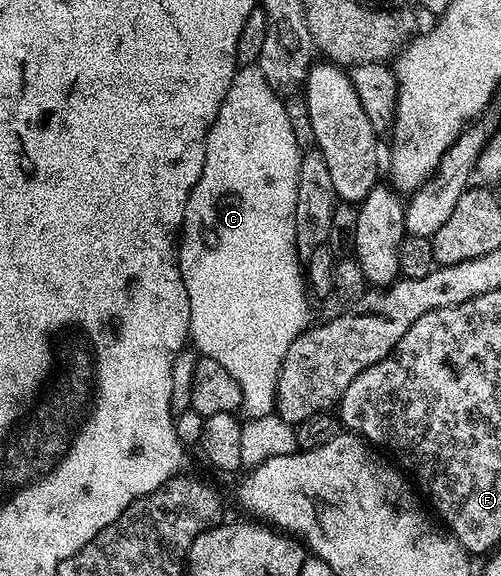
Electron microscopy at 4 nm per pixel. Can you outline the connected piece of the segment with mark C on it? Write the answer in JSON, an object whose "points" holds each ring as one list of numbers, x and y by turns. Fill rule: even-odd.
{"points":[[244,65,237,70,232,79,230,89,222,101,216,114,216,120,208,129,208,136,204,138,204,164,202,171,188,198,184,210,184,225,178,240,178,262,180,276,186,285,186,297,190,301,190,325,188,333,195,350,203,358,217,361,230,377,234,379,237,390,241,396,241,408,249,418,273,414,276,405,277,381,280,376,281,366,284,364,286,349,294,345,294,341,303,331,308,330,308,295,306,286,306,271,302,266,302,256,296,249,296,186,300,172,300,158,302,146,295,139,294,129,291,125,289,108,284,108,285,100,273,91,268,84,268,77,263,66]]}

